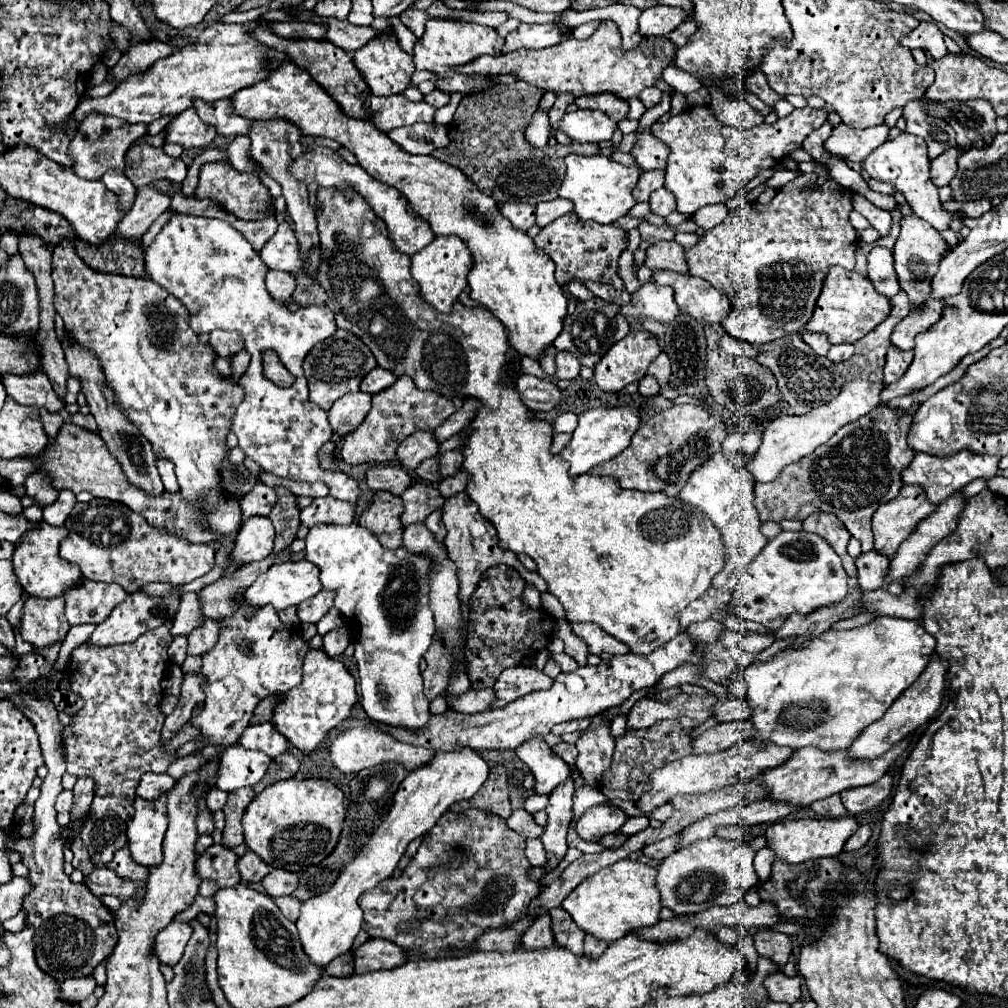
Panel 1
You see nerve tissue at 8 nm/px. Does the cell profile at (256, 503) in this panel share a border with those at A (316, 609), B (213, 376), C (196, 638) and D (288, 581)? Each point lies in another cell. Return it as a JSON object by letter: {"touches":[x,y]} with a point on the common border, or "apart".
{"A":"apart","B":{"touches":[240,512]},"C":"apart","D":"apart"}

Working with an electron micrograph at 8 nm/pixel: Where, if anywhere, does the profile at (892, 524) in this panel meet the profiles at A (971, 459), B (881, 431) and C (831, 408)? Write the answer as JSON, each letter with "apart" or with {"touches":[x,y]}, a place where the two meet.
{"A":{"touches":[924,491]},"B":{"touches":[876,510]},"C":"apart"}

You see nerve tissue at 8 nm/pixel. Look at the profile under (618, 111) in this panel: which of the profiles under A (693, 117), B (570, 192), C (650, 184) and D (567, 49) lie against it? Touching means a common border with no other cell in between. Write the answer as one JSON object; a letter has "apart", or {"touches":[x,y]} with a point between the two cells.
{"A":"apart","B":"apart","C":"apart","D":{"touches":[603,92]}}

